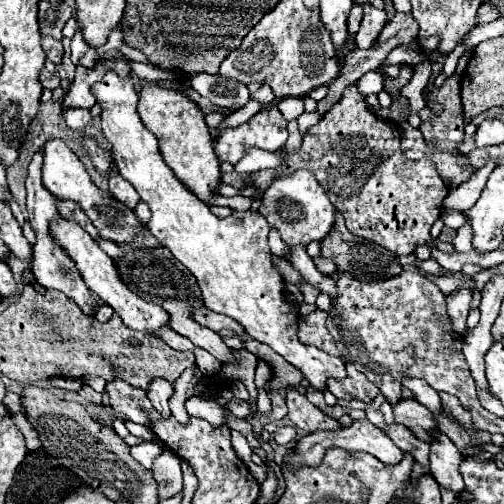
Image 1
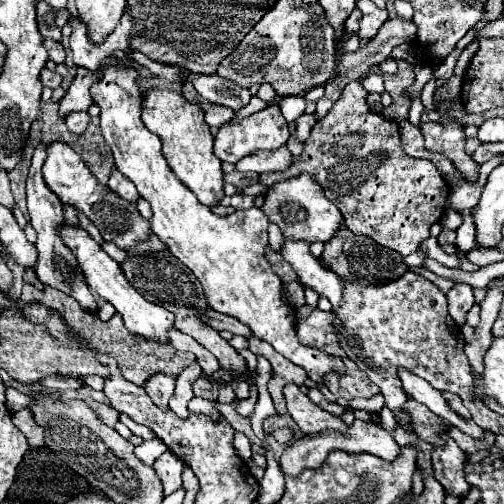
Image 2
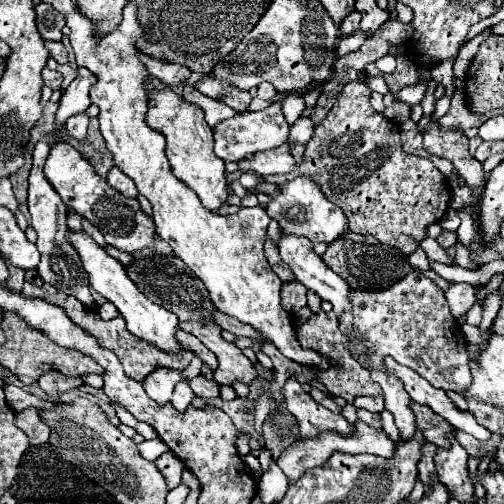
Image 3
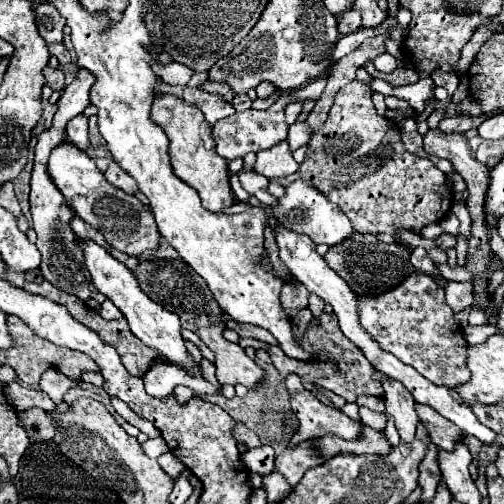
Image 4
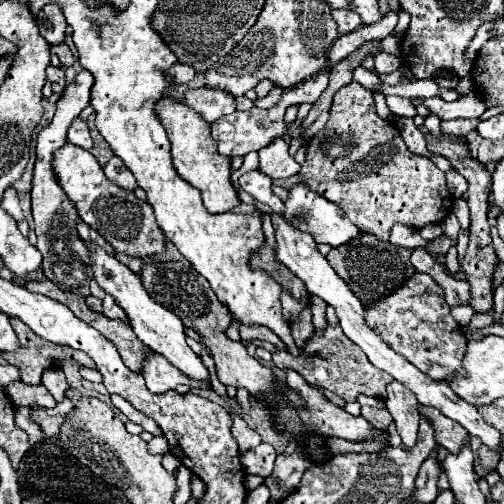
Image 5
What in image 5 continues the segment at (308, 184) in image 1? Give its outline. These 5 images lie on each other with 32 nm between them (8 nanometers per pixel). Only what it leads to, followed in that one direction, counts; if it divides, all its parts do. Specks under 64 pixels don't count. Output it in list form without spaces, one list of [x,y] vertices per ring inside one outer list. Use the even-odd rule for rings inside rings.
[[[294,184],[288,190],[288,198],[284,200],[284,216],[288,216],[288,222],[292,222],[294,228],[308,232],[316,240],[316,244],[340,246],[360,234],[358,228],[346,218],[346,214],[336,204],[332,204],[324,196],[312,192],[306,184]]]

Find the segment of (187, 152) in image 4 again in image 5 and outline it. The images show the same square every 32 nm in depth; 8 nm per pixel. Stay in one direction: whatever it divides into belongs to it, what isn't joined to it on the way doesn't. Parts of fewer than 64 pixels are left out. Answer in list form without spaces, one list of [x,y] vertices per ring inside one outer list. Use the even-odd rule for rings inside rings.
[[[166,96],[164,100],[160,100],[160,104],[156,104],[156,114],[160,116],[160,124],[164,124],[166,134],[170,138],[172,144],[170,154],[178,176],[200,190],[204,208],[212,214],[220,214],[238,206],[240,200],[230,182],[230,174],[232,174],[230,158],[218,154],[216,140],[210,136],[208,122],[196,110],[188,108],[182,100],[176,100],[172,96]]]

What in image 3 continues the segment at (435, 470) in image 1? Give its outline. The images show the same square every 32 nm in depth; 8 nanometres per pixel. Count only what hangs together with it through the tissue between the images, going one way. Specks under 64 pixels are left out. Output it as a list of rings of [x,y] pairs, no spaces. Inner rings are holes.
[[[454,438],[450,448],[436,450],[434,464],[438,472],[438,482],[442,482],[454,498],[458,498],[460,502],[472,498],[474,486],[468,478],[468,452]]]

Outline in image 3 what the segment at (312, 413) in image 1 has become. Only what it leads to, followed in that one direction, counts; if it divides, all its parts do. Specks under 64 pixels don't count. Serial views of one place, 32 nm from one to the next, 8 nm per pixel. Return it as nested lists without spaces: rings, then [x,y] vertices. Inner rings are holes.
[[[290,378],[284,384],[284,396],[288,402],[288,412],[298,422],[300,434],[296,440],[314,438],[326,430],[334,430],[342,436],[352,436],[354,424],[348,424],[342,414],[334,414],[316,404],[310,394],[300,388],[296,378]]]

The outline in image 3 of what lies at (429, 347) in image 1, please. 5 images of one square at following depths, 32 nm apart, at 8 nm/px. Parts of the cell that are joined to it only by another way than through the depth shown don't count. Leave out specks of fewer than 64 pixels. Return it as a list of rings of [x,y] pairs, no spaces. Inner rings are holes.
[[[412,270],[408,276],[404,276],[404,280],[392,284],[392,288],[384,290],[350,288],[350,296],[352,296],[352,326],[358,328],[366,344],[348,338],[348,352],[364,356],[364,364],[368,364],[368,370],[372,368],[370,376],[374,382],[380,384],[382,394],[386,398],[386,408],[394,414],[398,430],[406,440],[410,440],[416,432],[416,422],[402,422],[402,408],[400,408],[402,382],[396,376],[384,372],[384,356],[392,356],[398,364],[412,368],[422,378],[426,378],[434,388],[454,390],[464,396],[464,388],[472,384],[464,334],[448,310],[444,292],[418,270]]]

